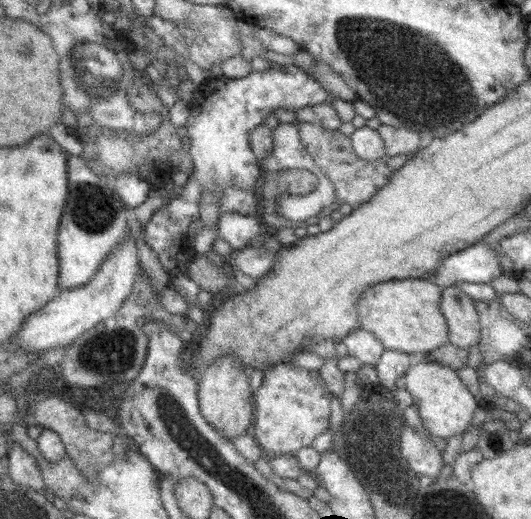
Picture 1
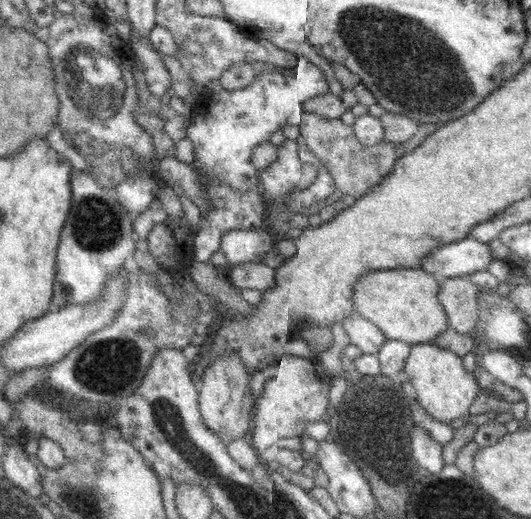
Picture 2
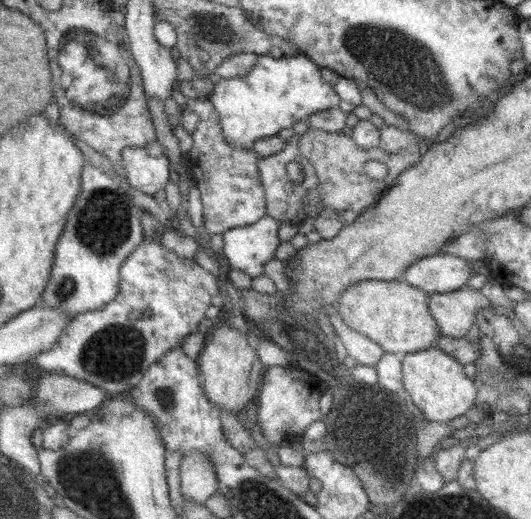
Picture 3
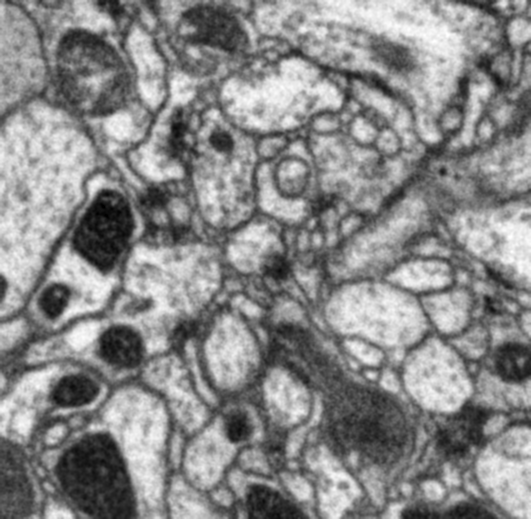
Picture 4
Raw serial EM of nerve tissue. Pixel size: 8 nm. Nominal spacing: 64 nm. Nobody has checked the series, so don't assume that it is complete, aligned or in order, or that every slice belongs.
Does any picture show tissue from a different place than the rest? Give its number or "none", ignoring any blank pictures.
none

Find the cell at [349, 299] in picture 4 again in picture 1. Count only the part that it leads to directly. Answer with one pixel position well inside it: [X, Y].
[404, 316]

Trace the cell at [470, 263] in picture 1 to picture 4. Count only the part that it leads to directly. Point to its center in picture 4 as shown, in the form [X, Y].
[417, 276]

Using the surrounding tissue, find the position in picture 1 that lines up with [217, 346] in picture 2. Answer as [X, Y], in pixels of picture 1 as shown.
[218, 335]

